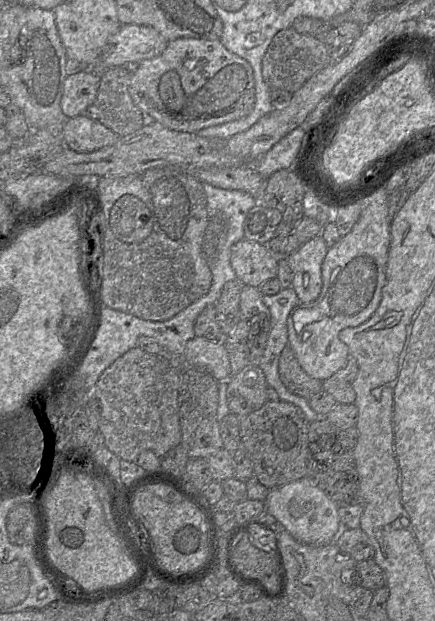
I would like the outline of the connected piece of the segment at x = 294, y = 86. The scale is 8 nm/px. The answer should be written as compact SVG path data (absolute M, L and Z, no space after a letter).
M289 27L279 31L269 44L262 60L262 75L270 89L282 89L293 94L330 63L330 49L320 38L298 33Z

